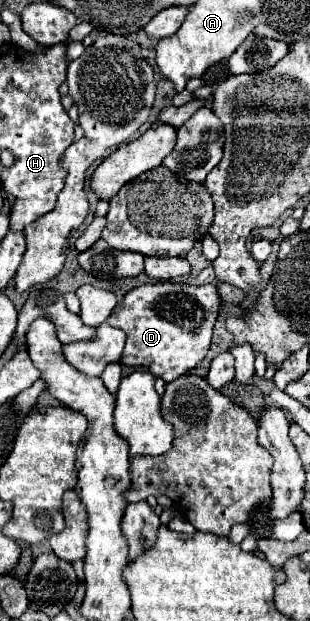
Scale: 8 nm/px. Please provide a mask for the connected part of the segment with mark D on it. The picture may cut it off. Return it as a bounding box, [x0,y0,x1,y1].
[106,282,220,382]

